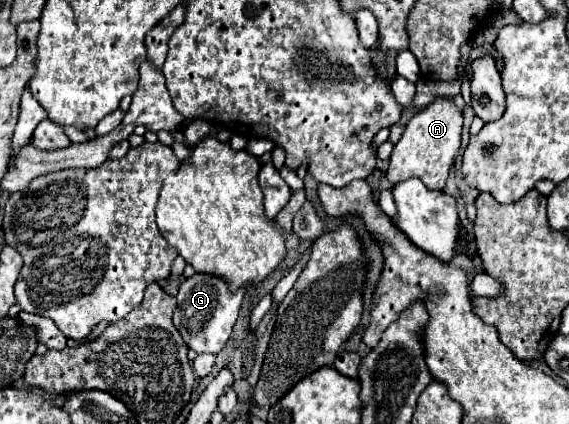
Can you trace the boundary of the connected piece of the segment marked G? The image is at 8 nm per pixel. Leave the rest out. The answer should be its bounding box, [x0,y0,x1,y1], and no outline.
[173,273,245,353]

